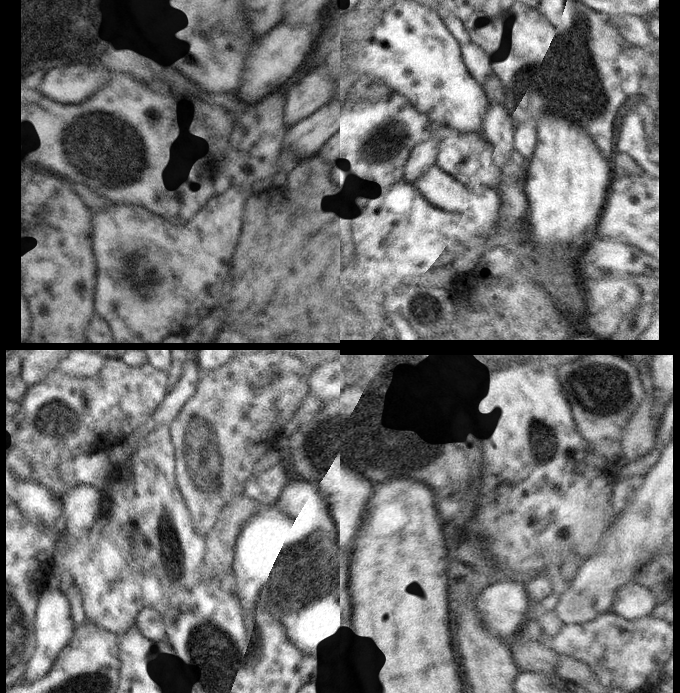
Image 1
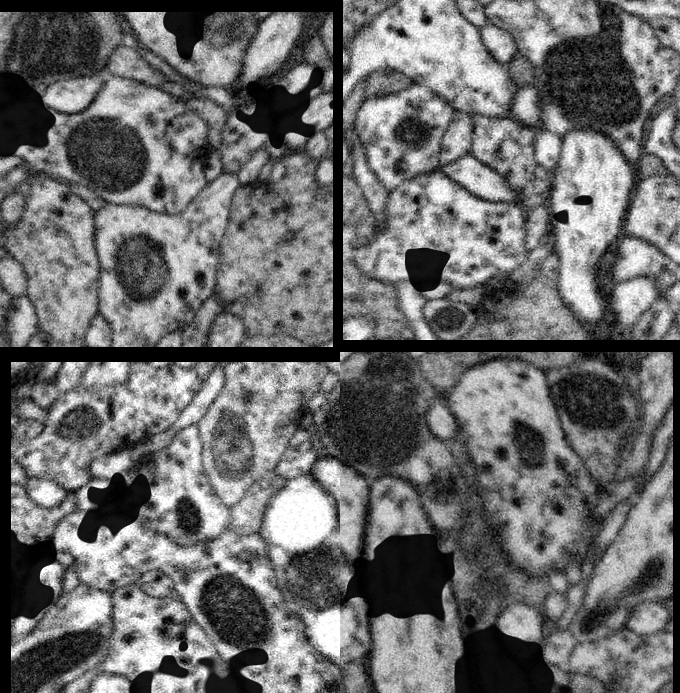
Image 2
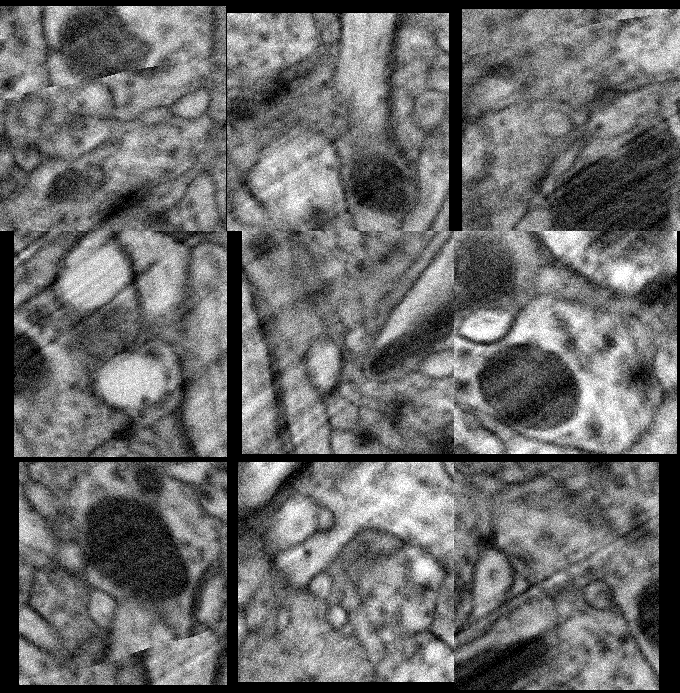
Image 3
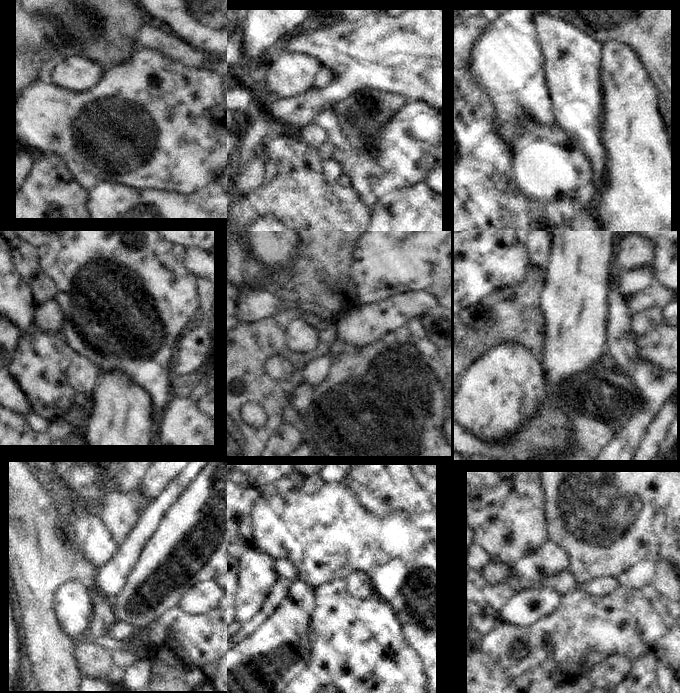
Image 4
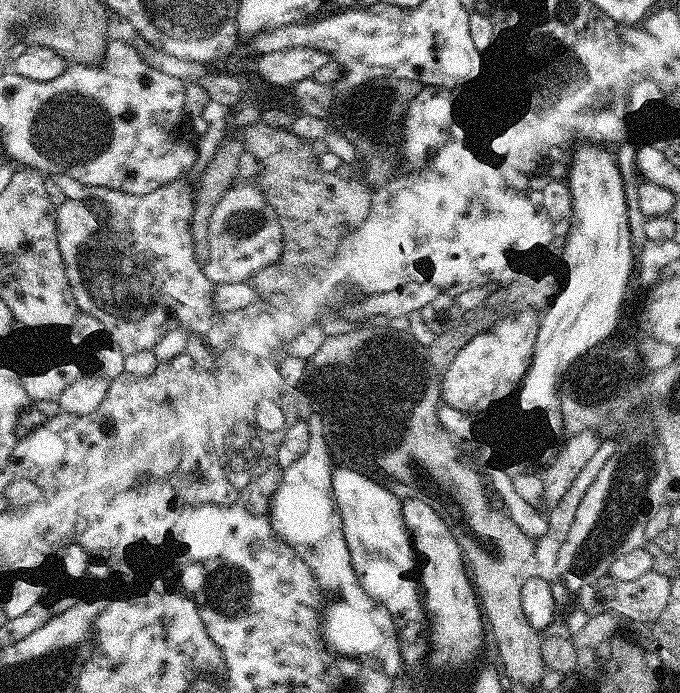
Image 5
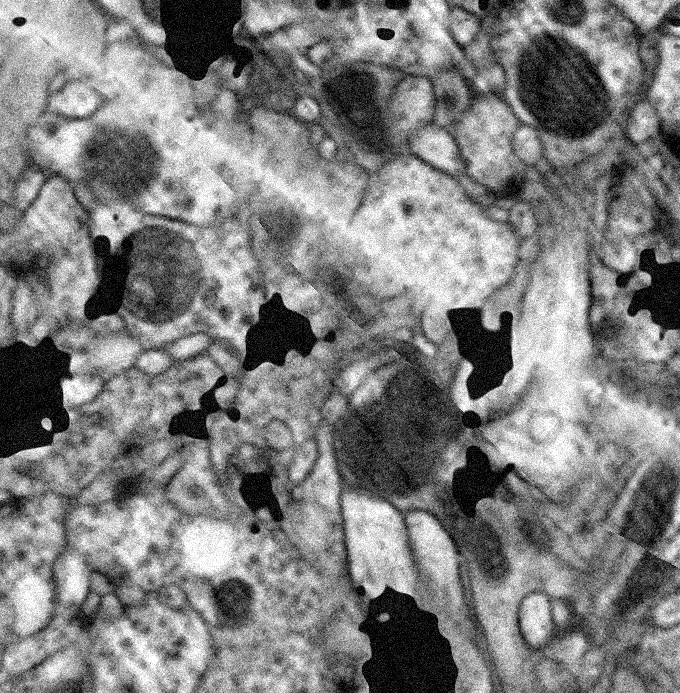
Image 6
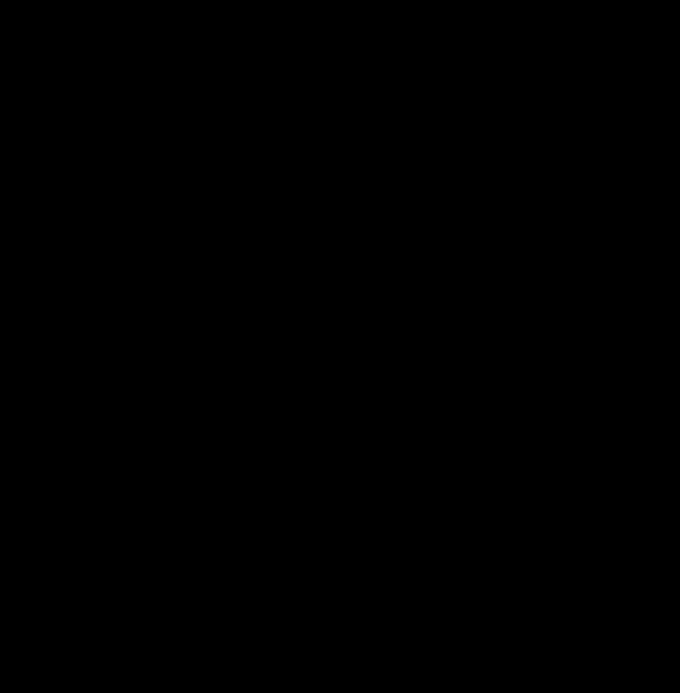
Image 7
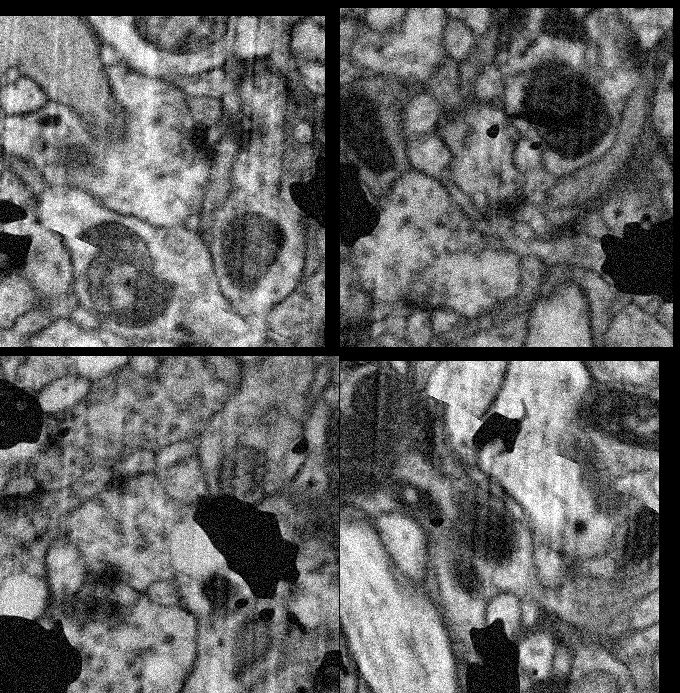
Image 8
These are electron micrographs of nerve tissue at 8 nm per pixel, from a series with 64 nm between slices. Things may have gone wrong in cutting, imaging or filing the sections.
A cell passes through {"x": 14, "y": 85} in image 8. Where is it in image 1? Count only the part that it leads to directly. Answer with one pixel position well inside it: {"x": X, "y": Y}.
{"x": 70, "y": 85}

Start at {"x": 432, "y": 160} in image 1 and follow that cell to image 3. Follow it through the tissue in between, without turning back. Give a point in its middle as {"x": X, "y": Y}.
{"x": 451, "y": 602}

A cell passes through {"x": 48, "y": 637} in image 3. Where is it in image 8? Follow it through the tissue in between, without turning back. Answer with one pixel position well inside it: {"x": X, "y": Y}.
{"x": 428, "y": 154}

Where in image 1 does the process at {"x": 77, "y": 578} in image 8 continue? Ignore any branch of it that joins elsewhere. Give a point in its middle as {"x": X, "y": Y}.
{"x": 54, "y": 625}

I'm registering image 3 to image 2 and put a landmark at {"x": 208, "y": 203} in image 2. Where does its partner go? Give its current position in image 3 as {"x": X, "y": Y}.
{"x": 654, "y": 440}

